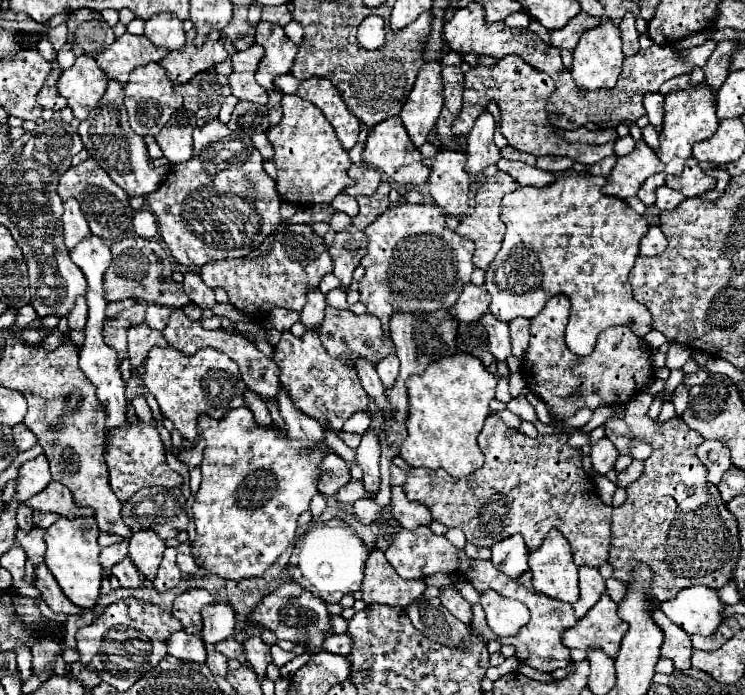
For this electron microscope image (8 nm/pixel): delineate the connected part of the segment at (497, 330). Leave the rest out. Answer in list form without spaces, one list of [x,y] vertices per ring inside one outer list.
[[[485,313],[481,317],[481,323],[485,325],[489,333],[489,349],[495,355],[497,361],[507,361],[511,355],[511,337],[509,337],[509,325],[495,319],[491,313]]]

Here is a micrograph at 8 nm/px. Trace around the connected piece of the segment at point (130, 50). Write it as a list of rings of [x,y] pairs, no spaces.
[[[125,33],[97,55],[97,63],[103,67],[109,79],[127,83],[129,73],[135,67],[149,61],[161,61],[163,57],[167,57],[167,53],[167,49],[155,47],[145,35]]]

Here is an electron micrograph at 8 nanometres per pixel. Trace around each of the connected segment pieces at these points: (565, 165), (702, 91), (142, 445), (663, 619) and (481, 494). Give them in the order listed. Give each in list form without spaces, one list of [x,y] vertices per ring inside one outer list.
[[[545,155],[545,157],[539,157],[537,159],[537,165],[535,167],[539,167],[539,169],[543,169],[543,171],[551,171],[551,173],[555,173],[555,171],[565,171],[565,169],[571,169],[573,167],[573,159],[571,157],[555,157],[555,155]]]
[[[705,81],[665,95],[665,123],[663,123],[663,131],[659,133],[661,147],[657,149],[659,159],[663,159],[665,163],[665,173],[679,175],[683,171],[685,161],[691,155],[693,145],[701,139],[709,139],[717,131],[719,117],[715,107],[717,107],[715,89],[711,89]]]
[[[143,421],[125,423],[123,427],[109,431],[105,437],[105,463],[109,467],[111,489],[115,491],[121,503],[125,503],[133,493],[137,493],[143,487],[155,487],[155,485],[181,487],[183,483],[183,477],[167,465],[159,429],[151,423],[149,425]]]
[[[659,603],[651,605],[651,619],[659,625],[659,629],[665,635],[665,641],[661,645],[661,657],[667,657],[673,661],[675,669],[689,669],[691,667],[691,637],[687,631],[683,631],[679,625],[671,623],[663,611],[659,611]]]
[[[489,415],[485,421],[483,431],[479,433],[479,447],[485,455],[485,465],[471,473],[465,479],[455,479],[447,475],[447,471],[437,469],[411,469],[409,477],[403,485],[407,497],[411,501],[423,503],[433,519],[443,523],[445,527],[459,527],[463,529],[469,543],[479,547],[491,547],[493,543],[521,533],[525,537],[525,543],[531,551],[535,551],[551,527],[557,527],[567,535],[567,541],[573,549],[575,563],[587,565],[587,567],[601,567],[607,563],[609,547],[611,547],[611,505],[605,505],[597,489],[593,485],[593,479],[583,471],[581,467],[581,455],[577,449],[567,445],[567,435],[539,435],[535,439],[519,433],[517,429],[509,429],[499,417]]]

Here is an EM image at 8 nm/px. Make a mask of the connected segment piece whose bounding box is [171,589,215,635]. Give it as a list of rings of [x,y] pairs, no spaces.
[[[189,589],[183,595],[179,595],[173,603],[173,615],[185,625],[185,631],[191,635],[199,635],[203,629],[203,619],[201,619],[201,609],[205,605],[215,603],[209,591],[205,589]]]

